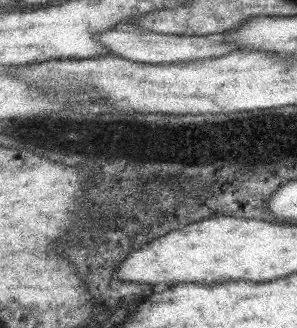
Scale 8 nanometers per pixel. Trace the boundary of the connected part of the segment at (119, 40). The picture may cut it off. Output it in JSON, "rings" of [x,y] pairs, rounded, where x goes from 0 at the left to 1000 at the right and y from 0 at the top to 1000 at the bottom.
{"rings":[[[411,82],[347,98],[320,119],[340,125],[367,149],[367,165],[488,195],[589,195],[596,189],[684,183],[684,177],[744,177],[744,171],[764,171],[774,159],[801,152],[785,125],[764,125],[758,101],[697,104],[690,110],[603,110],[515,95],[465,98],[455,88]]]}

